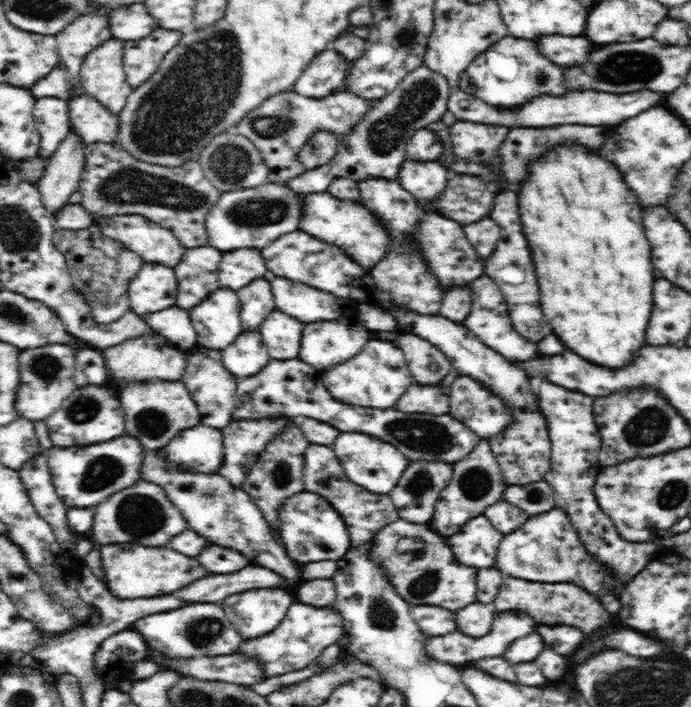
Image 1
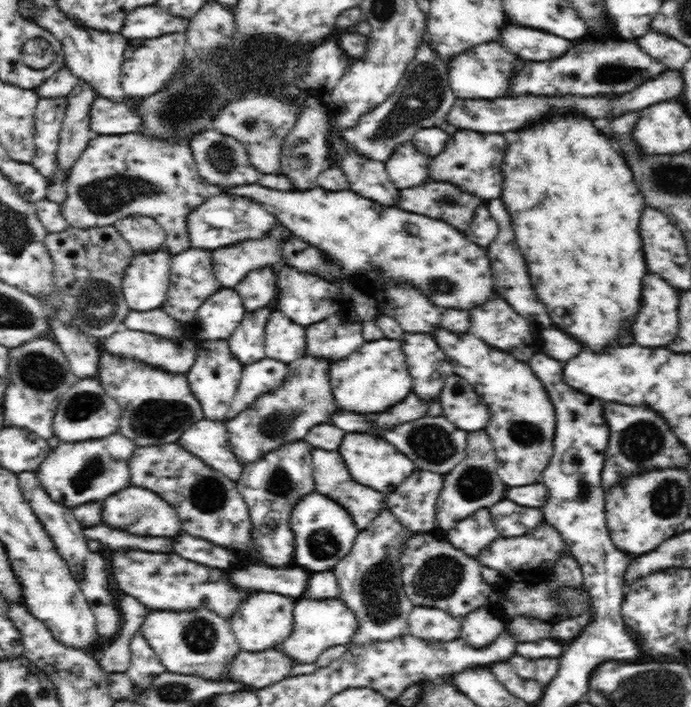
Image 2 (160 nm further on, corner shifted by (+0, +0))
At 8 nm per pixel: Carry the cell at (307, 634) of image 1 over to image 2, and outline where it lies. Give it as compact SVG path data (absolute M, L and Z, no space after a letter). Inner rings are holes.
M340 598L332 600L300 600L294 608L294 628L290 636L274 649L292 657L294 664L314 662L321 652L338 645L347 645L356 634L359 622Z

